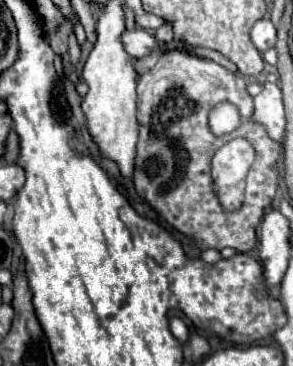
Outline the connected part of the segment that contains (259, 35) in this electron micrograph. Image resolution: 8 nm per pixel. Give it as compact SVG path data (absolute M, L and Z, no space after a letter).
M264 17L254 23L250 37L252 37L252 43L258 47L258 51L266 51L276 45L276 27L268 17Z

